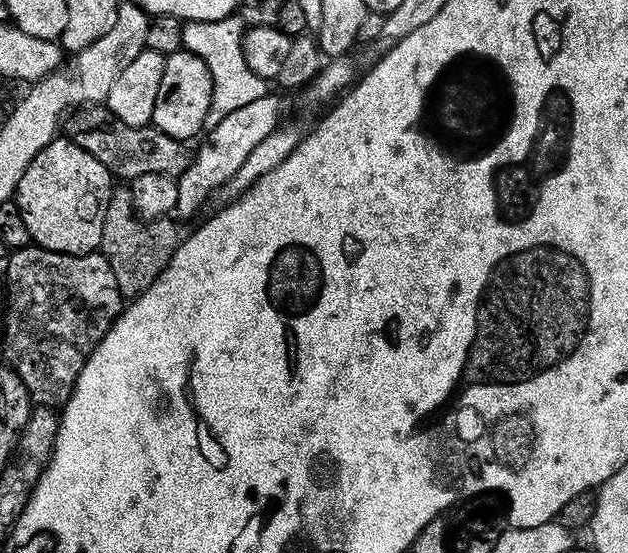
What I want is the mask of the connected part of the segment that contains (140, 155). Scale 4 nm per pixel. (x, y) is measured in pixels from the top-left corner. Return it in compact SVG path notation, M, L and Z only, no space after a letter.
M105 105L91 107L74 114L67 123L67 137L72 143L79 145L79 149L87 149L87 153L91 153L95 161L103 164L117 181L151 177L151 173L180 180L181 175L187 173L187 169L193 164L194 152L188 151L185 148L188 146L182 140L172 139L152 125L147 127L123 125L123 121L112 115Z

